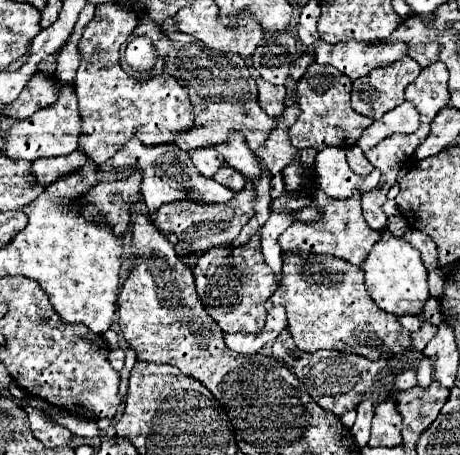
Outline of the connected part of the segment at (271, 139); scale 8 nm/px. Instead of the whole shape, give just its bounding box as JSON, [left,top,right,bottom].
[254,106,298,198]

